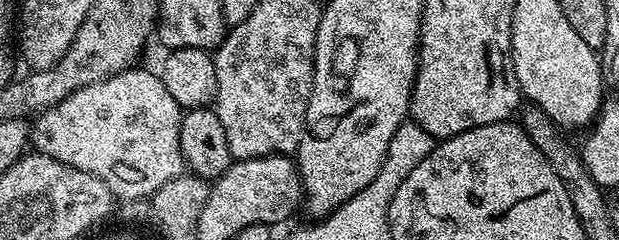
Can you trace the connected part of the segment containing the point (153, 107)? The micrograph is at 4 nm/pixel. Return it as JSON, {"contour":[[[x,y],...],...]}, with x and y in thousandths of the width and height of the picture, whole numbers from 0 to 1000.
{"contour":[[[212,288],[195,292],[187,317],[162,333],[155,350],[142,350],[136,367],[116,383],[108,408],[97,417],[97,433],[90,433],[60,479],[57,508],[61,513],[53,513],[52,525],[52,608],[60,638],[76,642],[84,650],[87,667],[97,667],[100,683],[110,683],[116,700],[129,700],[129,717],[142,717],[149,733],[155,733],[178,788],[179,813],[186,829],[239,829],[265,767],[271,767],[271,750],[284,750],[284,733],[297,721],[297,679],[291,633],[291,517],[296,471],[296,446],[288,442],[284,417],[278,417],[278,396],[271,388],[271,367],[265,367],[258,325],[239,304],[221,304]]]}

